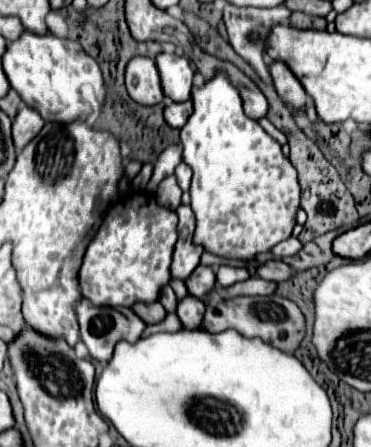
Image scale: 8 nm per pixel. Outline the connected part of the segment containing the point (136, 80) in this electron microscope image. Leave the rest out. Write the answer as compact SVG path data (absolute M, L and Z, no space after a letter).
M133 57L127 63L125 87L129 97L141 105L157 105L163 101L159 71L151 57Z

